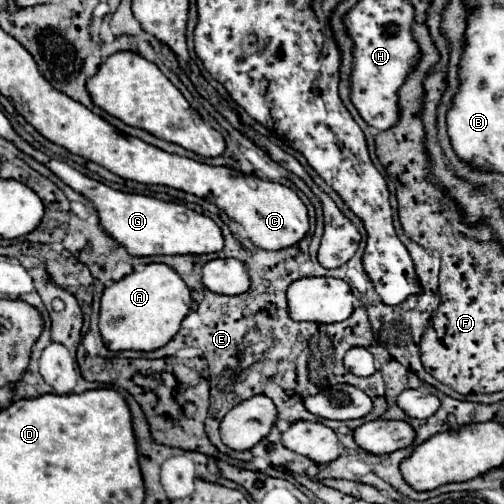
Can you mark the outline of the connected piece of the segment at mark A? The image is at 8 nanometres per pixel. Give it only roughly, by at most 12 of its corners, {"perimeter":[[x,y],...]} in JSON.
{"perimeter":[[168,264],[104,288],[110,350],[162,348],[190,312]]}

